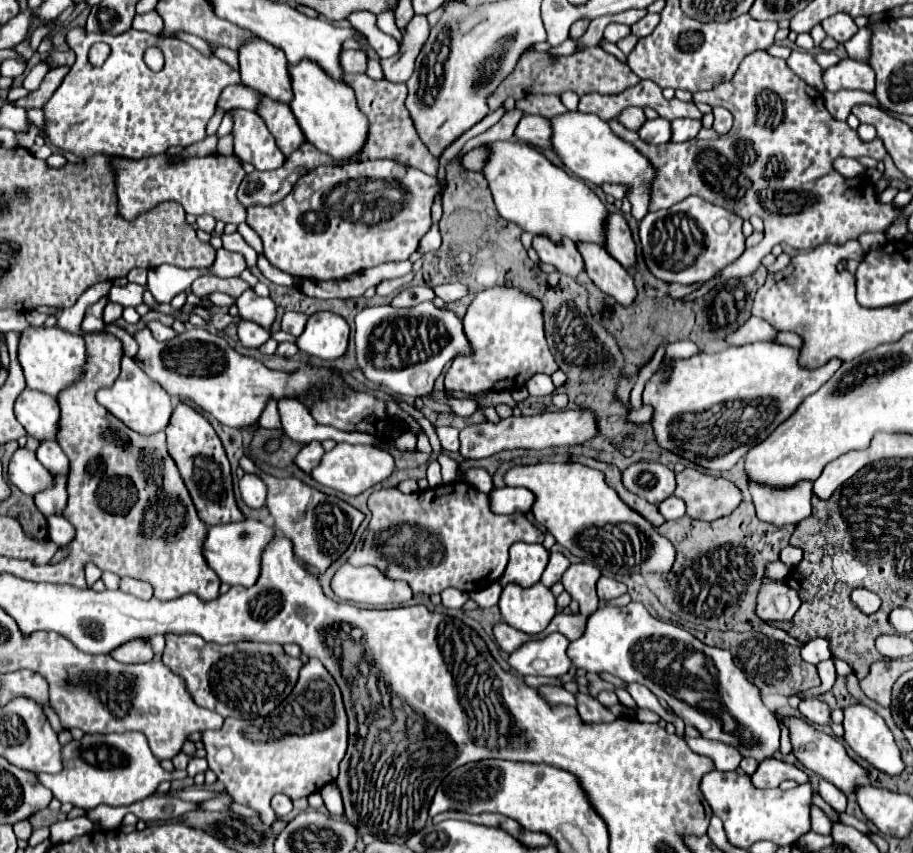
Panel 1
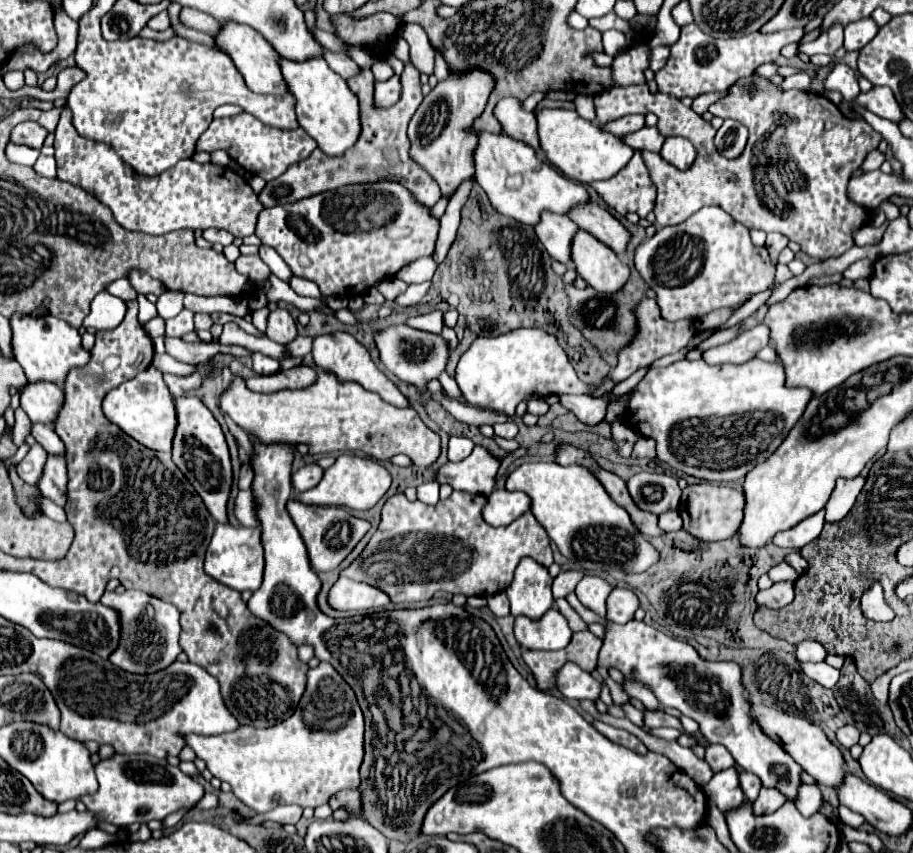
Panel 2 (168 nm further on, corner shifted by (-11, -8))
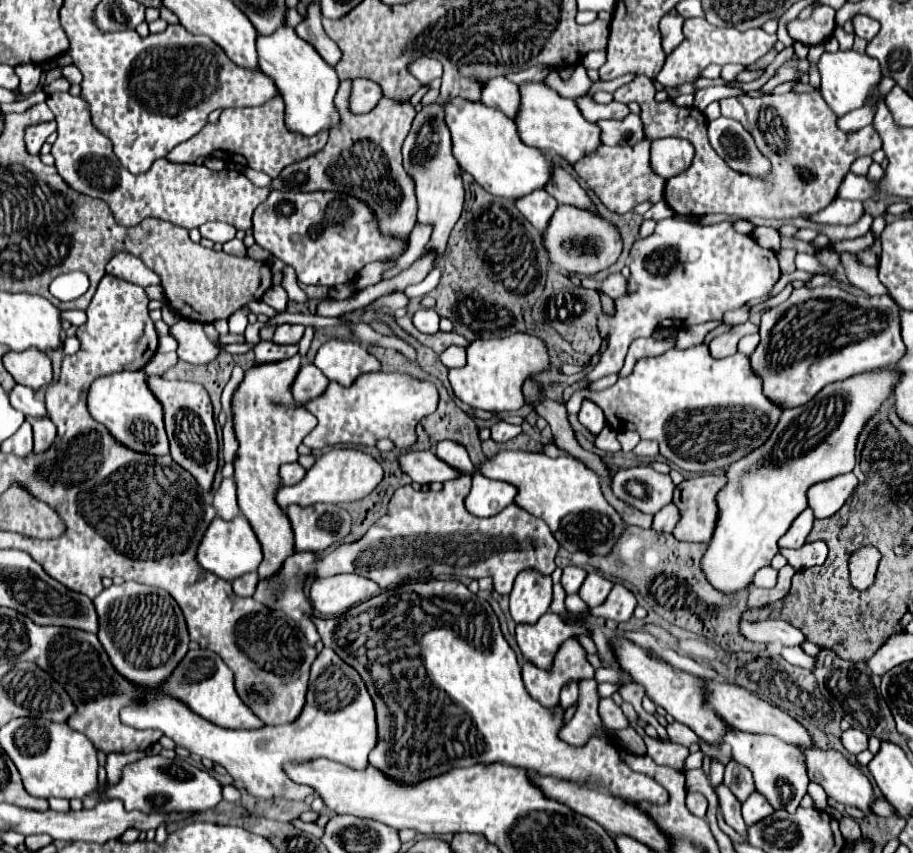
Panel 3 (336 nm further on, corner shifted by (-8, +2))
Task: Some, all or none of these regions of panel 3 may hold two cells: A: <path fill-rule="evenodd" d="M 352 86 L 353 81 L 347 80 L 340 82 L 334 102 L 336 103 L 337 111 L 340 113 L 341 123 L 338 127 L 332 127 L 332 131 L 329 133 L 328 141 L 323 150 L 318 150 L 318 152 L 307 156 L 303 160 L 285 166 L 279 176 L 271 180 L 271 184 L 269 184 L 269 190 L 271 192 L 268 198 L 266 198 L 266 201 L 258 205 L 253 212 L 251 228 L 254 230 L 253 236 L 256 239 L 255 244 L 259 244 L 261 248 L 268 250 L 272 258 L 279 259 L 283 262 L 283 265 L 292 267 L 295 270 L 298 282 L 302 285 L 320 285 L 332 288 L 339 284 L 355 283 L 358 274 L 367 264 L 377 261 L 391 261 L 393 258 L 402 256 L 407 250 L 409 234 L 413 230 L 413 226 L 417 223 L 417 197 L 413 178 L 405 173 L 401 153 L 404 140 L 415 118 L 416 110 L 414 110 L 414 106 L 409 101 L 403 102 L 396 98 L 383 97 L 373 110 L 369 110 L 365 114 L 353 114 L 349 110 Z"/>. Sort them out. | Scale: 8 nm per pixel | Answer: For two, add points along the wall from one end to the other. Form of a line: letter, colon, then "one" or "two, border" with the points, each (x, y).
A: two, border (271, 191), (331, 190), (350, 193), (372, 210), (376, 223), (385, 232), (407, 240)

